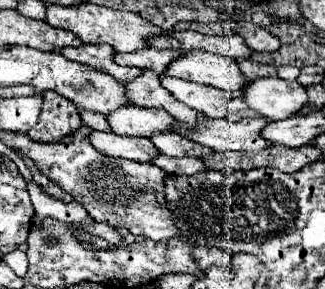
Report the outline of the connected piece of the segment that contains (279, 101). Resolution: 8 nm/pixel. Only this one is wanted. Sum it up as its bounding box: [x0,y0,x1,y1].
[244,77,308,121]

